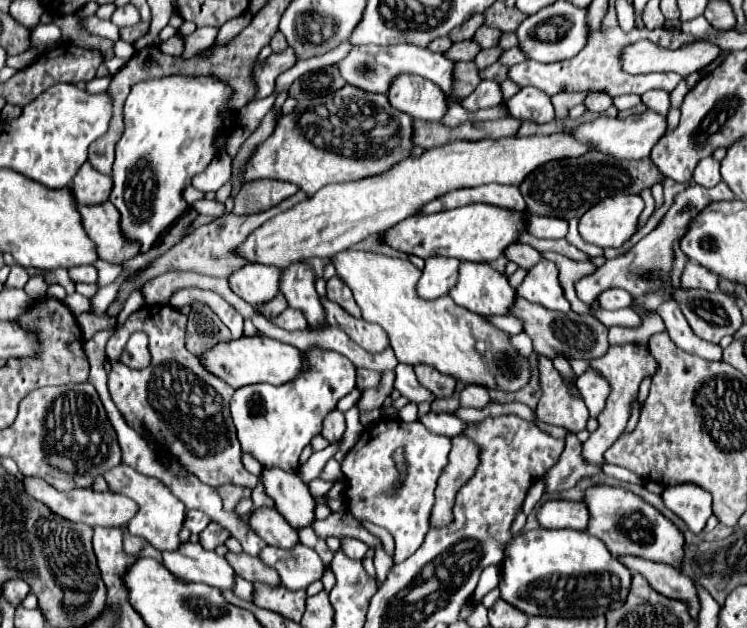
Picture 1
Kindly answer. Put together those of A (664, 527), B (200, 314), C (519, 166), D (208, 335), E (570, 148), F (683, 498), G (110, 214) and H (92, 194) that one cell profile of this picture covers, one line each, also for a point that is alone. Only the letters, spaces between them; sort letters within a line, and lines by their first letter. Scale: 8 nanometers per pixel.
A
B D
C E
F
G
H

